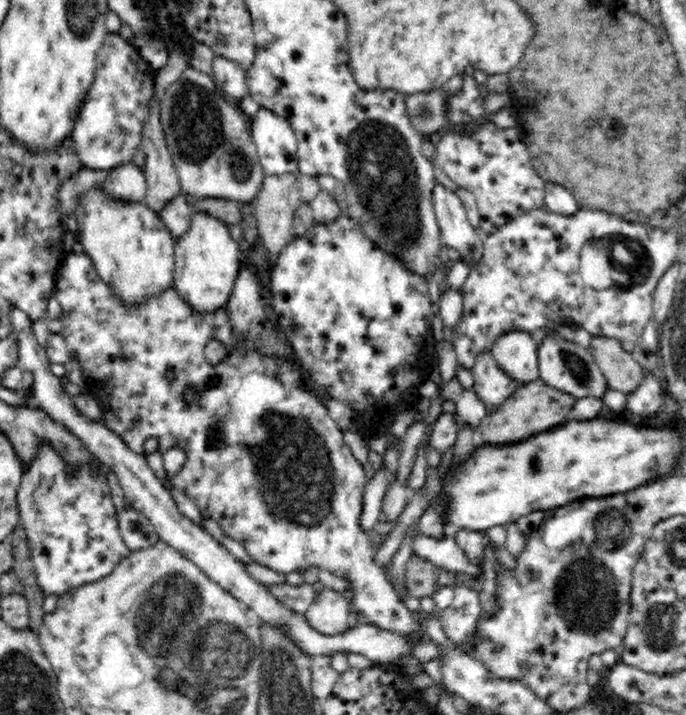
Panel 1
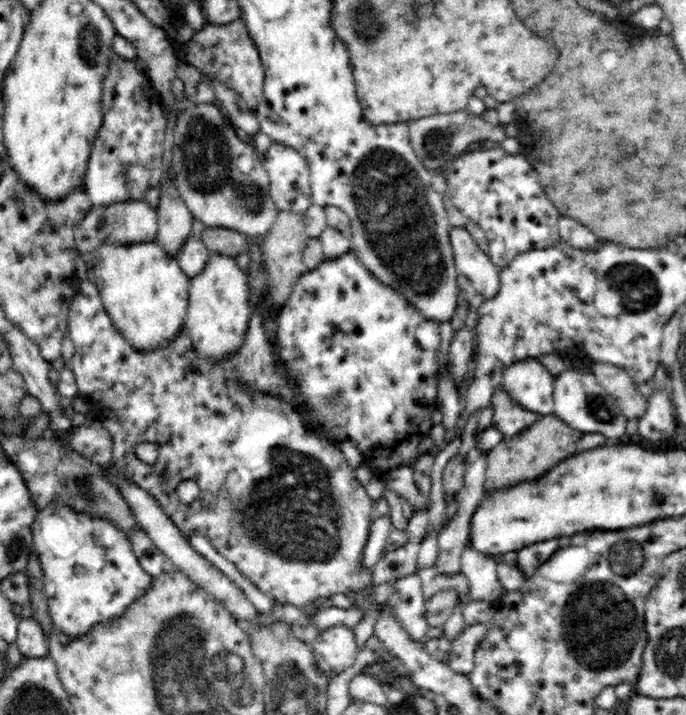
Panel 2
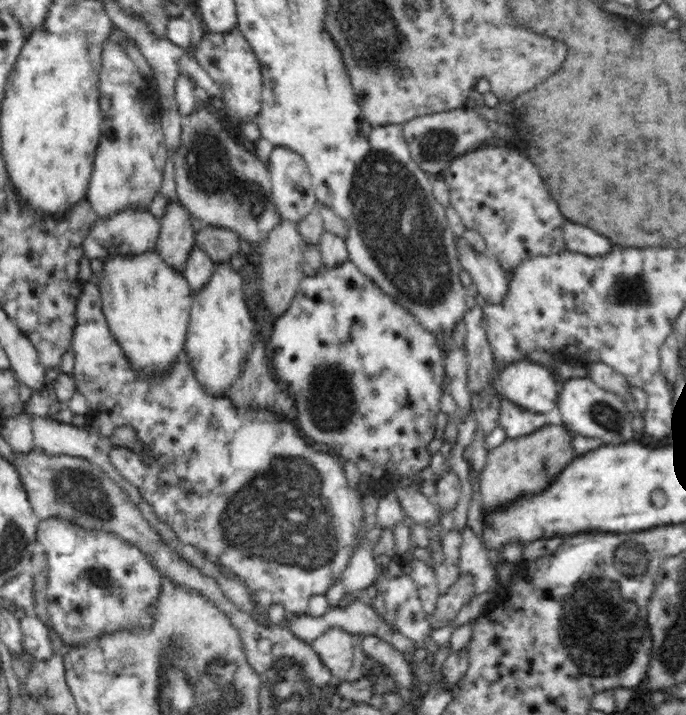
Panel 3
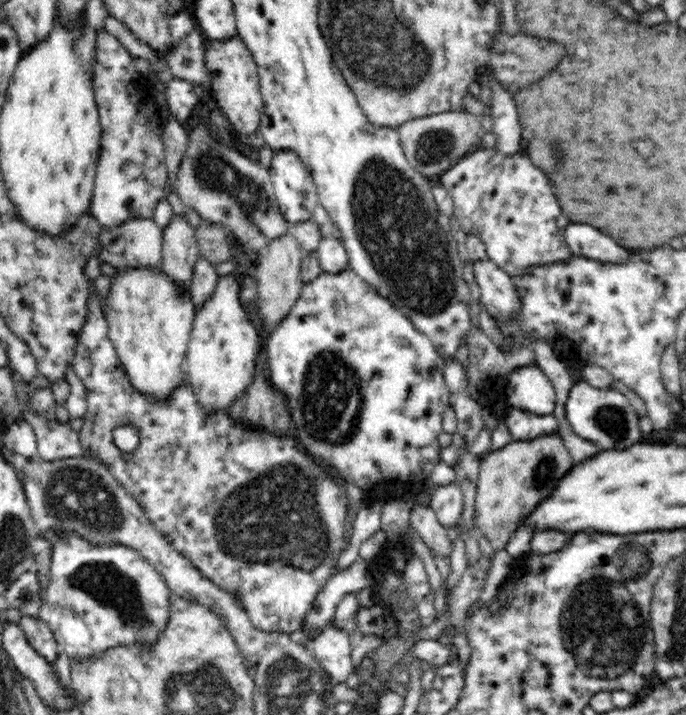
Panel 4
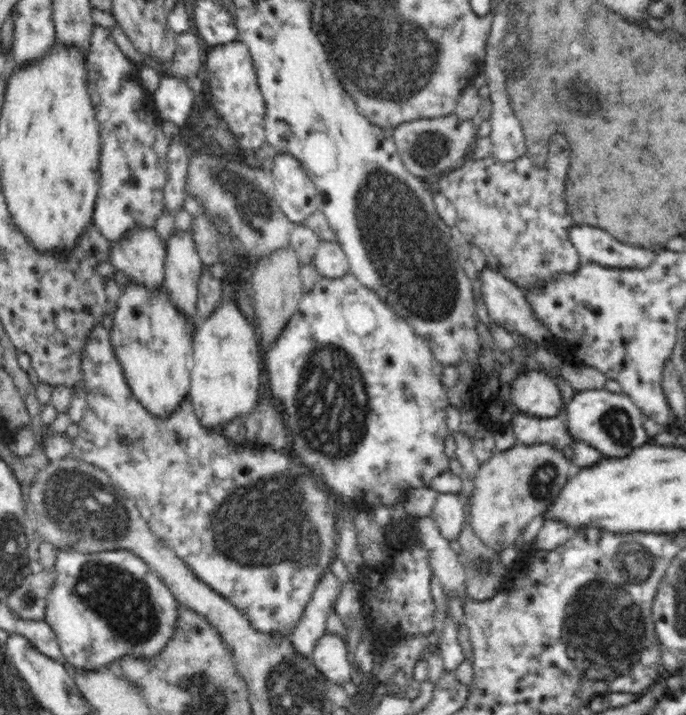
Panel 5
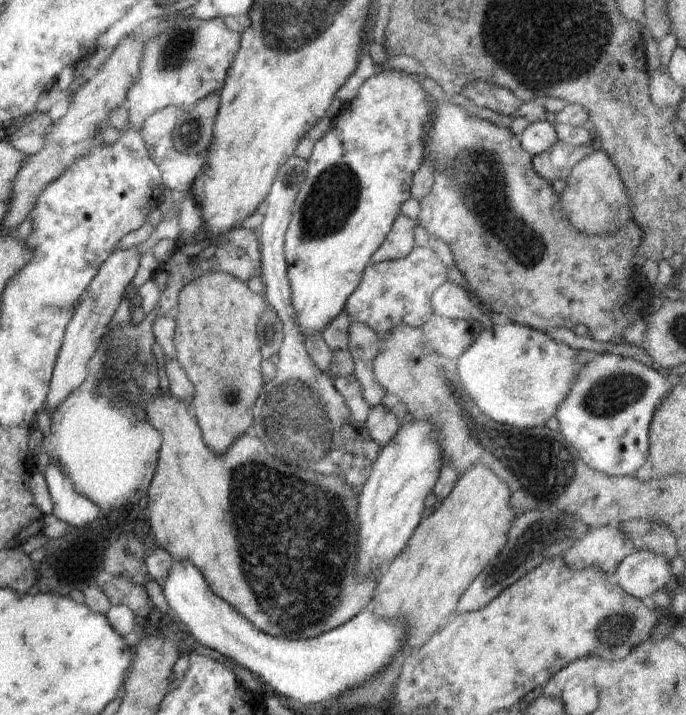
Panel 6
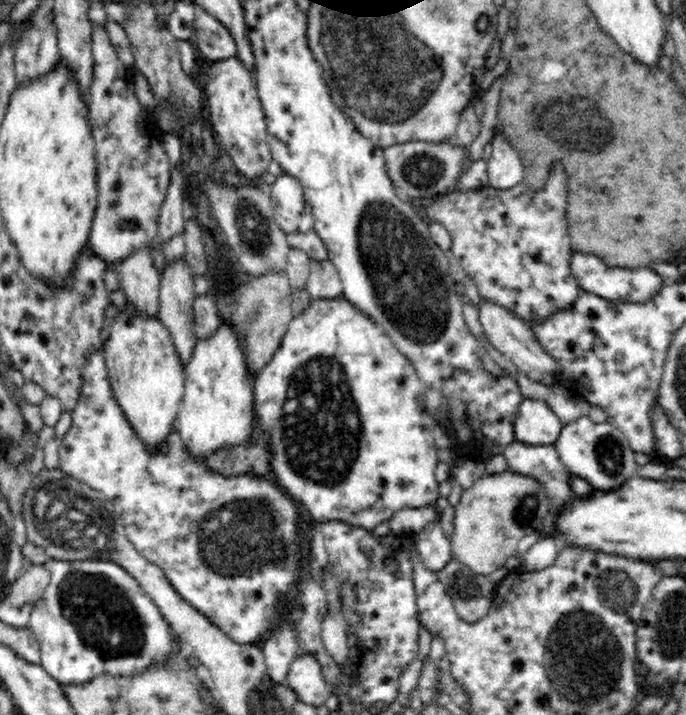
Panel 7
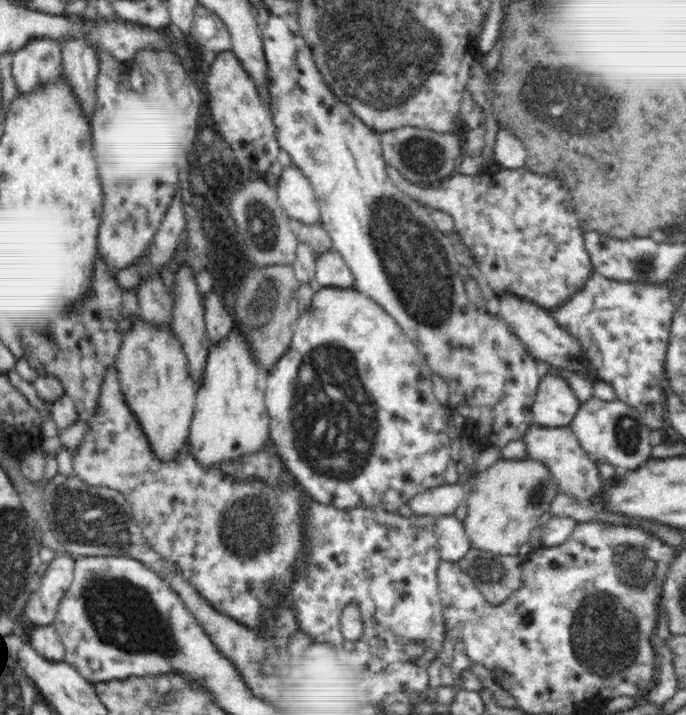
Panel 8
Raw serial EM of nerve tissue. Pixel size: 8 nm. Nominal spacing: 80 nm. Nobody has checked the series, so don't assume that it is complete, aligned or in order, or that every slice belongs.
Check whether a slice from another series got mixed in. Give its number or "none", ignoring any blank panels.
6

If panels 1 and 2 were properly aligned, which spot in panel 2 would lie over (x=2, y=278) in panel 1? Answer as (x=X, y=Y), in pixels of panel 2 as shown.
(x=13, y=307)

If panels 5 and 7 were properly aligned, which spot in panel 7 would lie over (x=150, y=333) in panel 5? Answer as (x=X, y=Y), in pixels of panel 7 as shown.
(x=141, y=341)

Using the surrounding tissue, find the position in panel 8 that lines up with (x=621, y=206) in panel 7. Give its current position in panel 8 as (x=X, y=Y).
(x=625, y=180)

